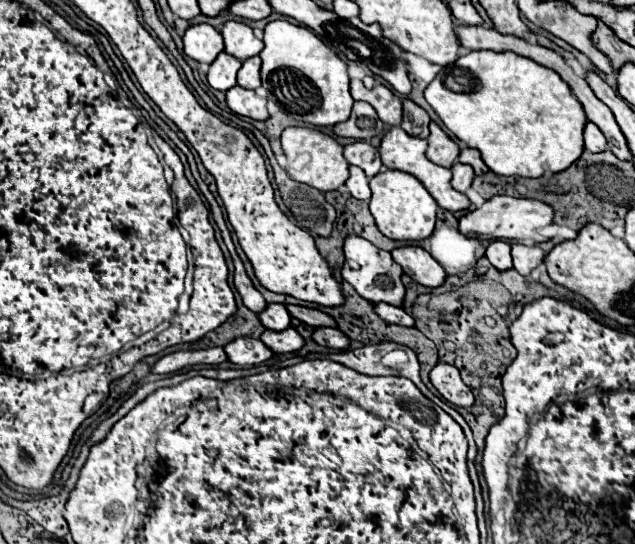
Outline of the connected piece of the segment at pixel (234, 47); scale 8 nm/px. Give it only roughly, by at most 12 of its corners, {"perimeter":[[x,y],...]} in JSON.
{"perimeter":[[228,20],[224,50],[238,60],[256,56],[262,40],[252,28]]}

